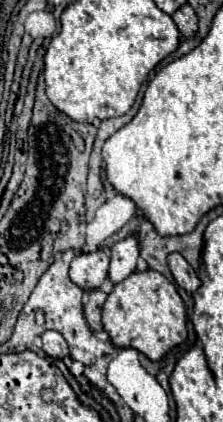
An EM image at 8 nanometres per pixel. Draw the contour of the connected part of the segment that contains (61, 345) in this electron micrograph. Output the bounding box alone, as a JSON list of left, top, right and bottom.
[40,330,68,358]

